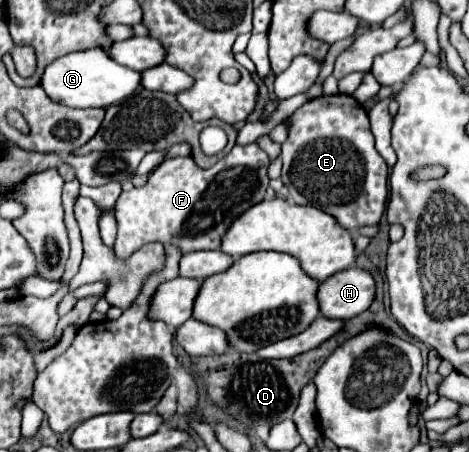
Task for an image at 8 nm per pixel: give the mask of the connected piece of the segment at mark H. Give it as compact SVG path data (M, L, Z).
M358 267L340 271L320 283L320 313L328 319L352 319L364 313L376 295L374 277Z

